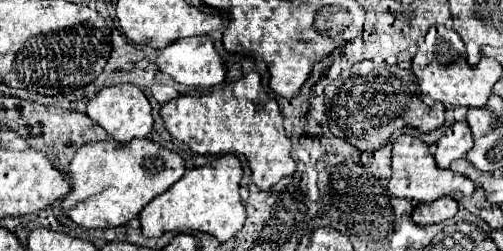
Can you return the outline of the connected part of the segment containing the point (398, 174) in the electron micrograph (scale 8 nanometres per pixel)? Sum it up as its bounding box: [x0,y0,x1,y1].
[389,133,475,203]

